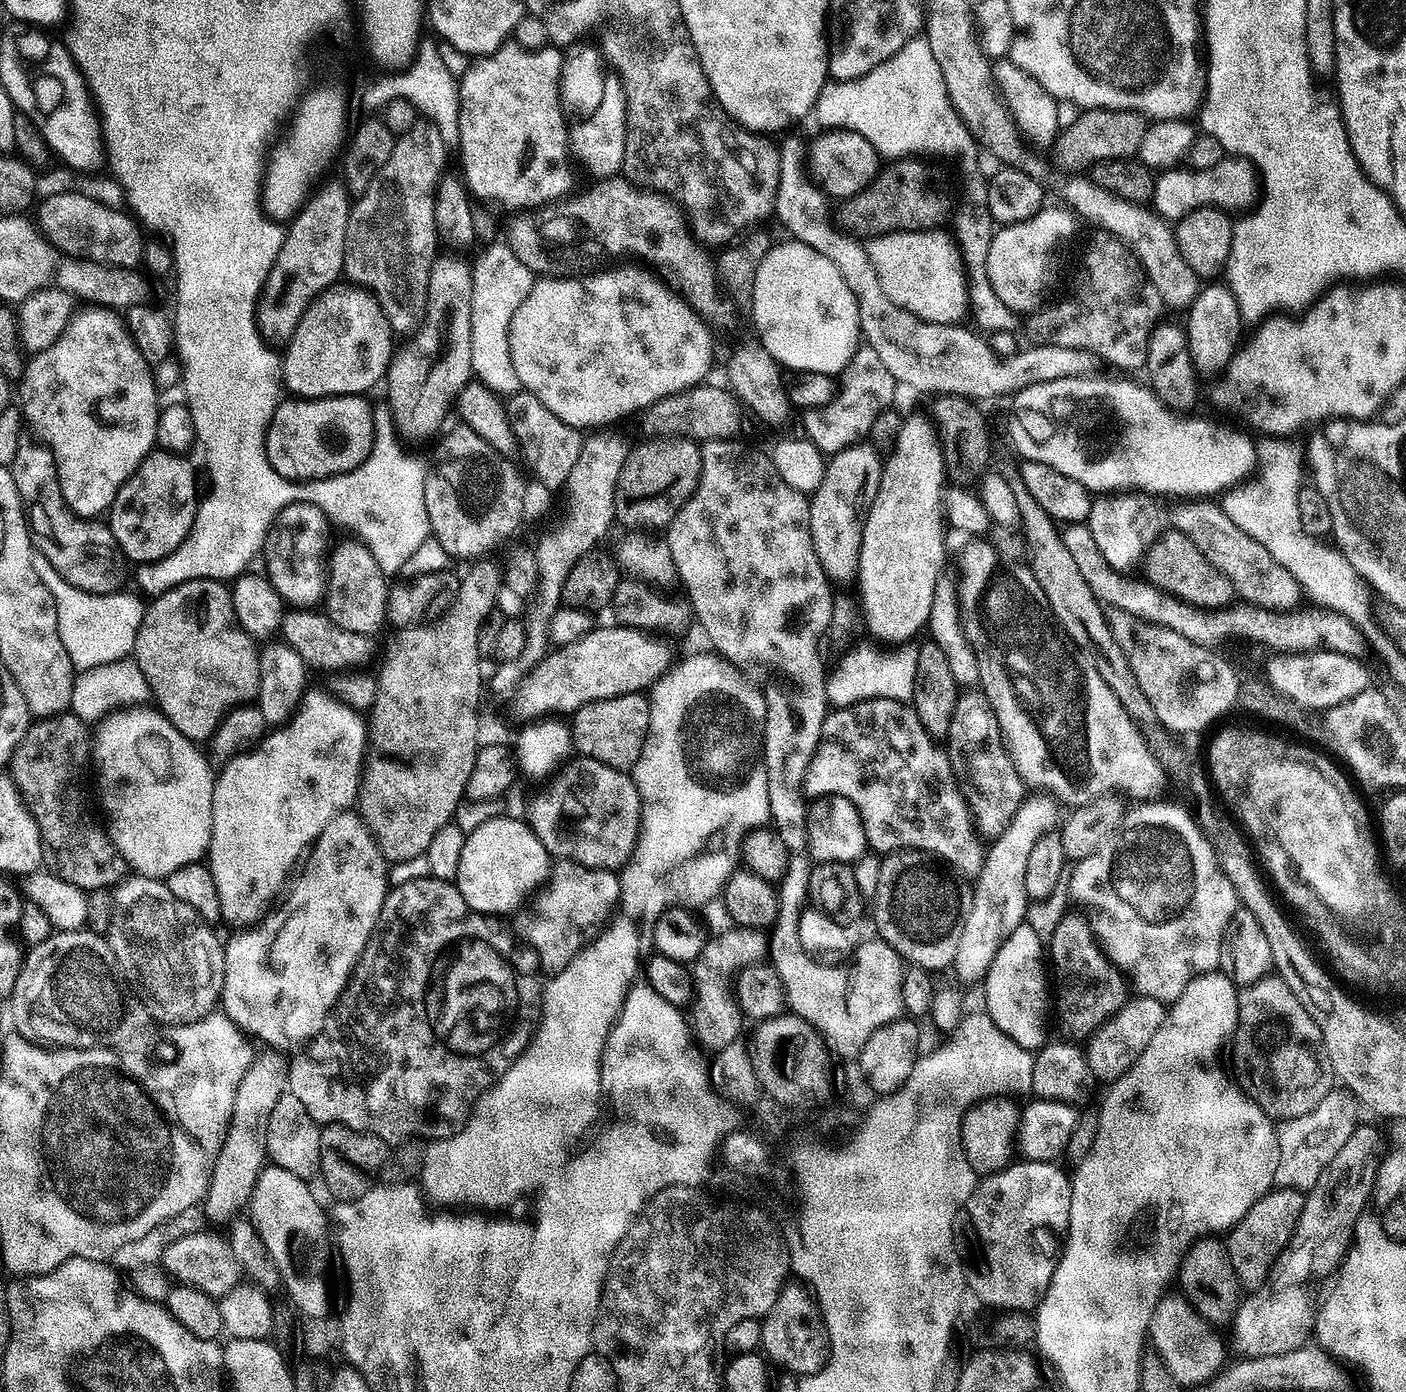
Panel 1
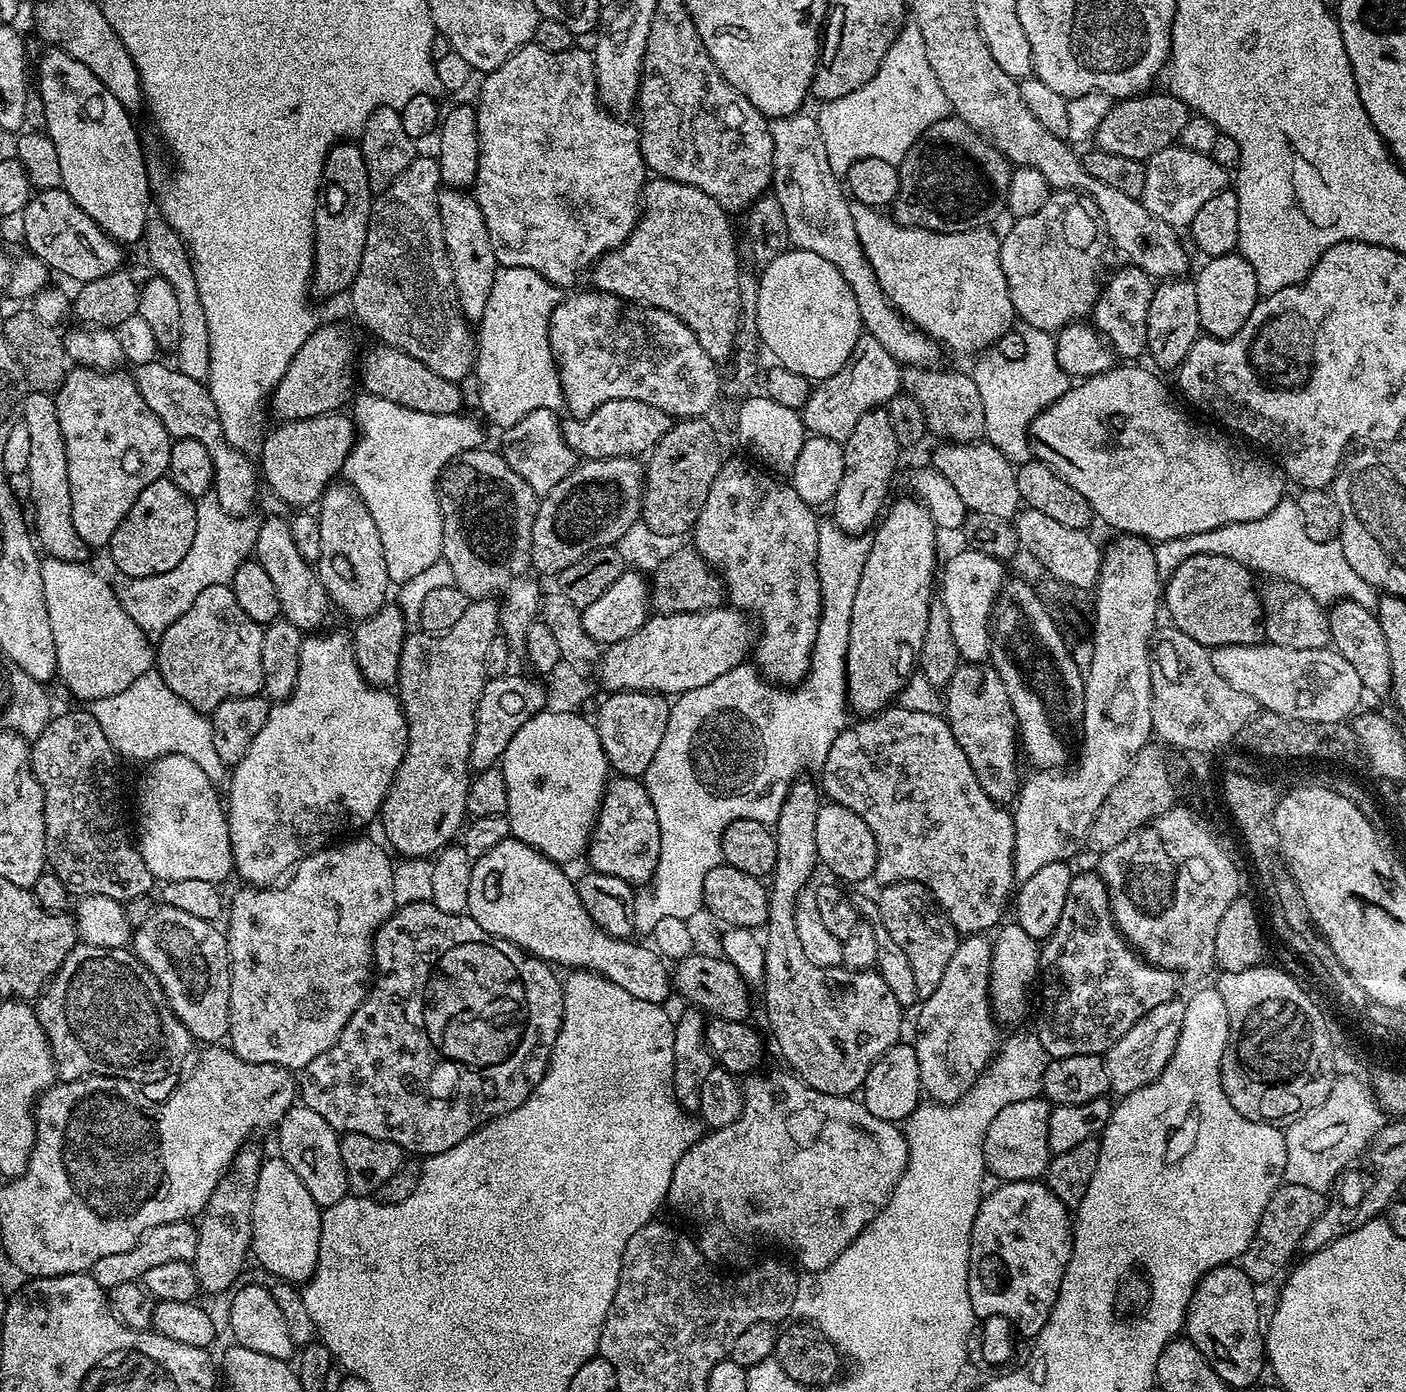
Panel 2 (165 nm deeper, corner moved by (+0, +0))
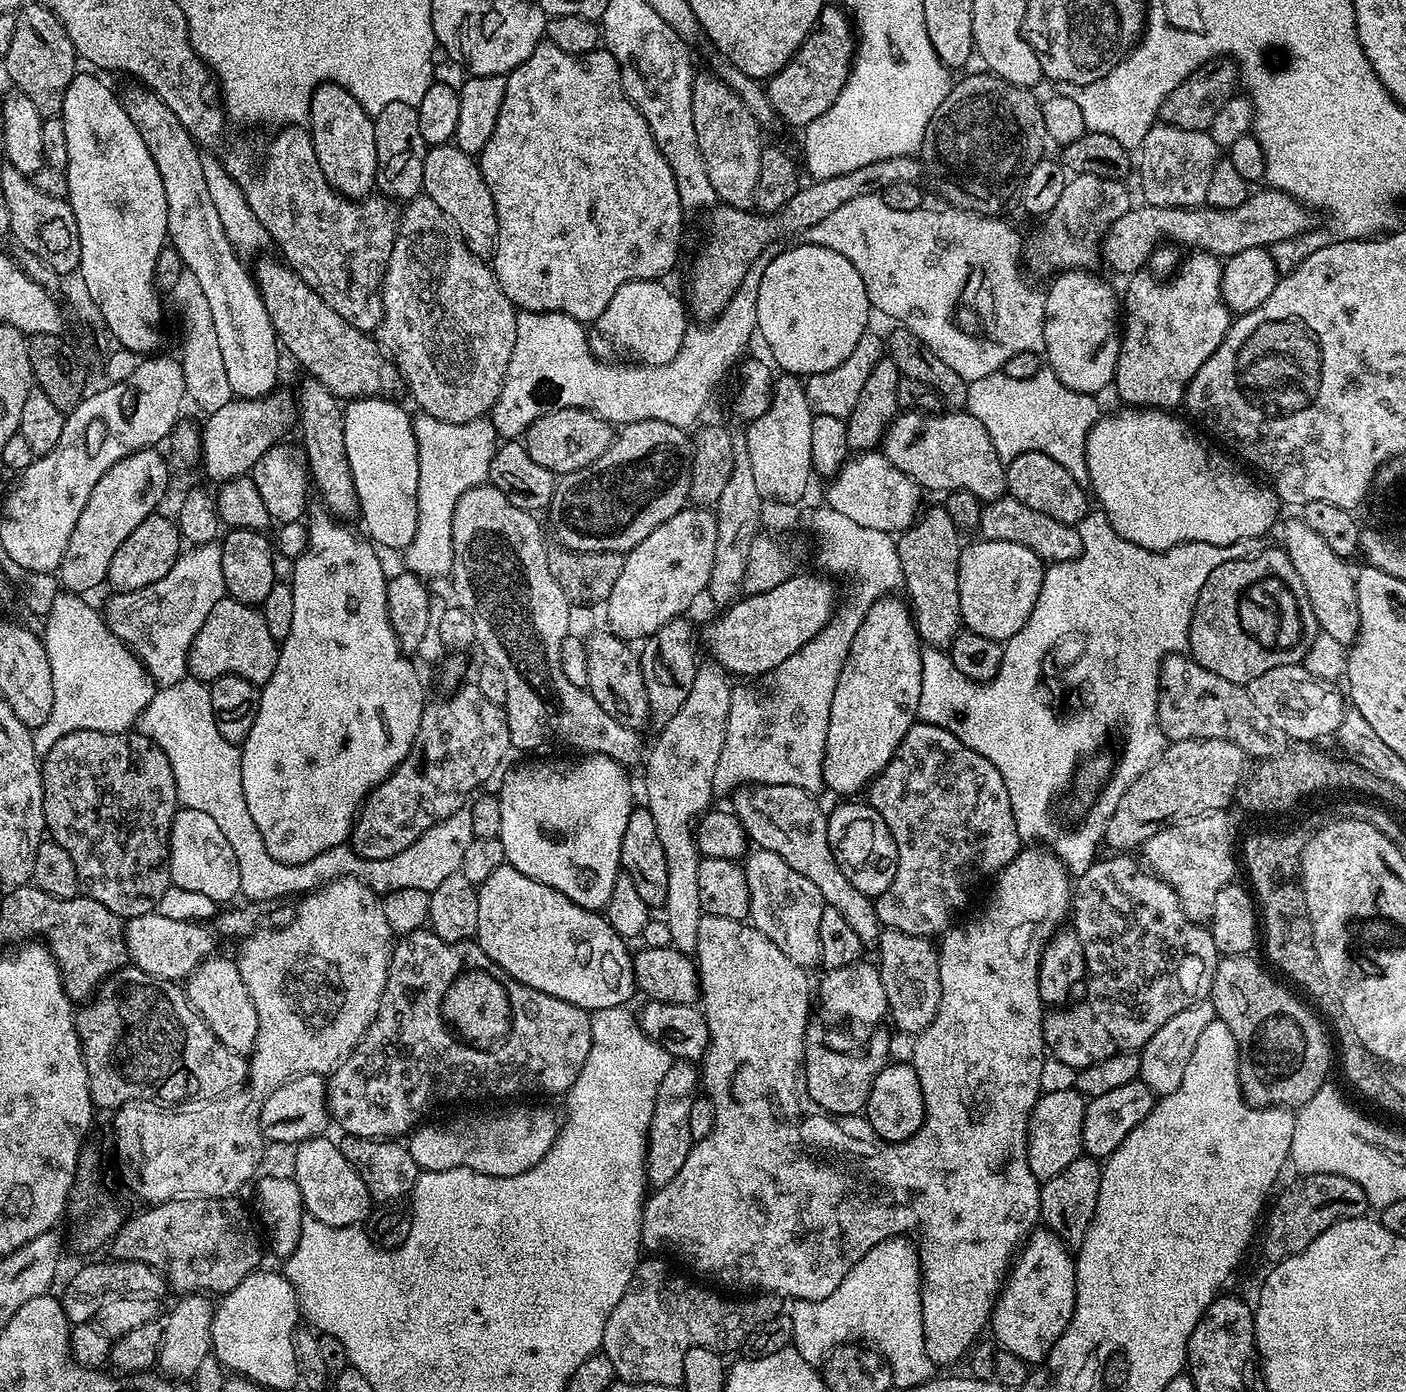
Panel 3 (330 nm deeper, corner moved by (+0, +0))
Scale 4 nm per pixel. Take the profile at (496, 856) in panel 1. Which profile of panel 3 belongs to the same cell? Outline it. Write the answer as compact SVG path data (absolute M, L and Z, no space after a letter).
M507 863L498 866L498 870L494 870L494 874L490 874L490 878L486 878L486 882L478 885L478 926L476 927L474 940L498 967L506 970L518 982L522 982L534 990L542 990L542 994L550 994L554 998L562 998L562 1002L570 1002L574 1006L584 1008L589 1014L598 1010L627 1005L629 1003L627 1000L632 995L637 995L638 992L634 970L632 969L633 953L631 951L628 952L629 945L614 931L600 912L591 912L574 902L570 902L570 898L566 898L566 894L562 894L542 882L534 882L534 878L526 878L526 874L522 874L522 870L514 870L514 866L510 866Z

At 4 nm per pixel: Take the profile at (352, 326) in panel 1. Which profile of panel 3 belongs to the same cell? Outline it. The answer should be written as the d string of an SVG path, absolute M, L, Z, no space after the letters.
M273 390L257 400L233 398L226 406L207 413L200 433L200 459L204 472L212 480L225 482L247 477L253 466L276 444L281 443L284 431L293 427L298 416L298 405L291 391Z

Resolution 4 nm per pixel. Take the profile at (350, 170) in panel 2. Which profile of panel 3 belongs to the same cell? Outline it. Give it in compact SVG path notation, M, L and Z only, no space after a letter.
M319 84L308 107L306 127L312 137L314 154L326 182L349 200L363 200L376 188L376 147L373 117L342 86Z

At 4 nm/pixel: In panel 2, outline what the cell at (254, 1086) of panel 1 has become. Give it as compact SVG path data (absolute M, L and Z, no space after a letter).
M237 1152L204 1204L203 1213L198 1220L198 1250L194 1261L196 1281L200 1283L201 1293L227 1293L237 1283L235 1280L244 1268L244 1259L249 1259L254 1190L258 1186L261 1163L262 1156L256 1152Z

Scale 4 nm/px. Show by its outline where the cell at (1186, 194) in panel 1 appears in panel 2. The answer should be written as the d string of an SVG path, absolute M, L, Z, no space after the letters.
M1179 146L1158 150L1158 154L1146 161L1144 169L1146 190L1142 203L1146 210L1150 210L1150 214L1154 214L1154 218L1162 218L1162 222L1177 230L1187 229L1200 207L1208 199L1214 198L1214 194L1225 191L1230 184L1229 169L1218 166L1211 155Z

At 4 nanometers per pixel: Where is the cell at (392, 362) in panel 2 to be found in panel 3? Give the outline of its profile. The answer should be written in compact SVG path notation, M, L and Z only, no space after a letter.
M283 259L260 260L254 267L256 287L270 314L276 339L313 376L341 402L365 400L367 396L395 397L402 388L402 377L390 359L369 333L358 330L321 298Z

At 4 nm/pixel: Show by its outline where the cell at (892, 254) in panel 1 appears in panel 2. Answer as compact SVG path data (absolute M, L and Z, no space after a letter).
M857 203L852 204L852 217L854 230L858 230L858 242L882 290L888 295L889 304L908 323L915 324L945 349L975 354L991 349L1002 333L1009 331L1011 324L1008 323L1014 320L1014 313L1006 286L1006 274L1002 274L999 235L995 236L988 228L975 228L969 232L931 232L925 228L907 228L897 224L891 215Z

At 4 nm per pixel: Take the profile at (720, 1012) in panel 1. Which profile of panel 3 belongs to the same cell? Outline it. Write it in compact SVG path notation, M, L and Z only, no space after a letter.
M674 1062L666 1070L662 1082L658 1082L658 1094L654 1098L654 1114L648 1127L648 1154L646 1180L653 1189L666 1186L682 1170L688 1151L694 1143L690 1134L690 1109L698 1095L698 1068L692 1062Z

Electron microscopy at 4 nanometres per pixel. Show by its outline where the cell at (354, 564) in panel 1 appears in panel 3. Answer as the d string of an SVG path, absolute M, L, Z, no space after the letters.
M305 375L300 389L294 395L298 405L298 428L300 440L304 443L303 455L314 488L320 491L323 507L337 518L355 517L360 510L358 494L354 490L354 478L350 474L350 462L346 458L346 438L344 437L344 408L334 393L326 390L322 382Z

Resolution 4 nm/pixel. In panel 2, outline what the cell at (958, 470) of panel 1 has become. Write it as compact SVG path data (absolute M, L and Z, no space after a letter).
M911 366L905 367L902 372L902 380L905 385L908 384L910 387L911 395L915 396L918 406L922 406L922 414L924 415L924 421L928 427L929 433L934 437L937 436L937 441L940 442L951 442L953 444L970 444L979 441L981 437L985 435L984 427L986 426L986 417L983 414L982 399L979 398L978 386L975 385L973 377L966 371L964 372L943 372L940 366L929 366L926 368L913 368Z

